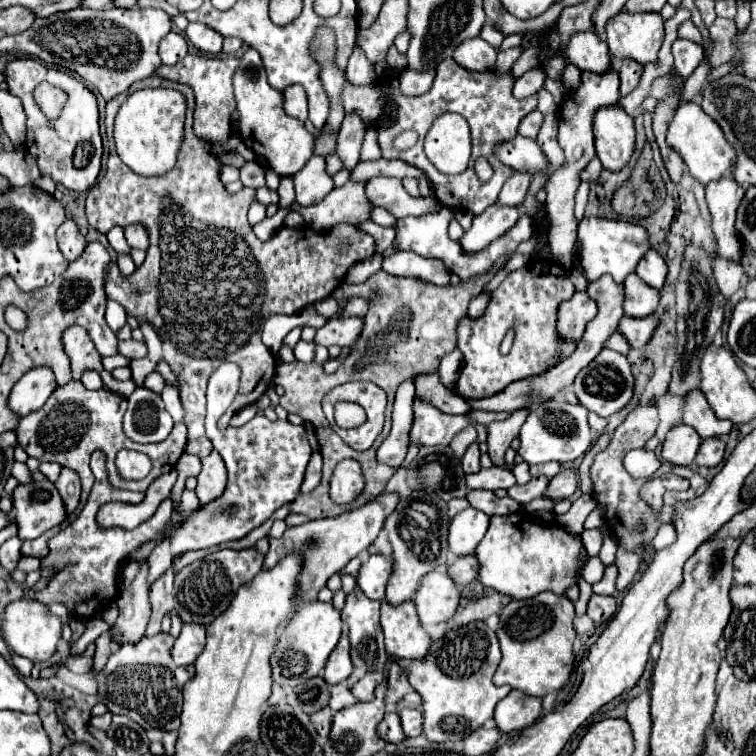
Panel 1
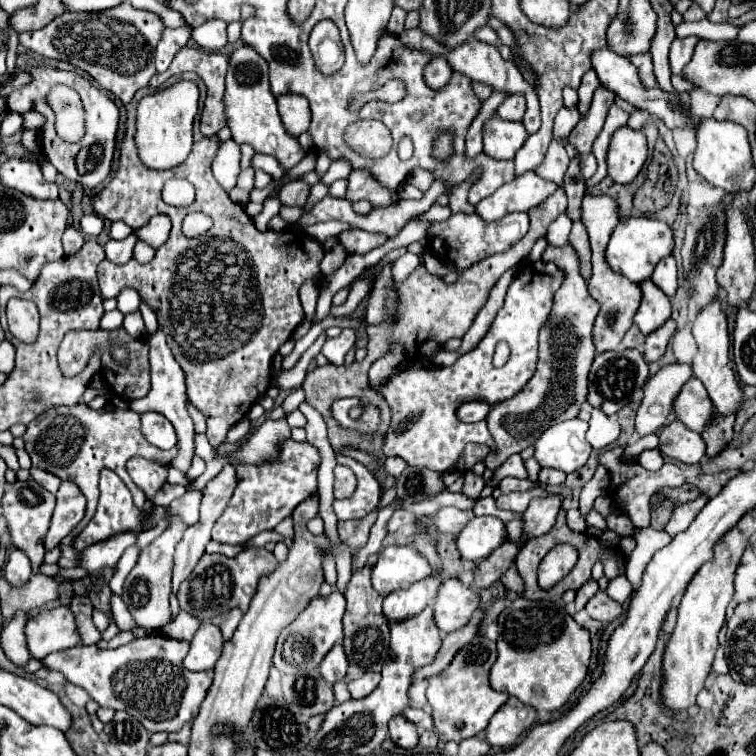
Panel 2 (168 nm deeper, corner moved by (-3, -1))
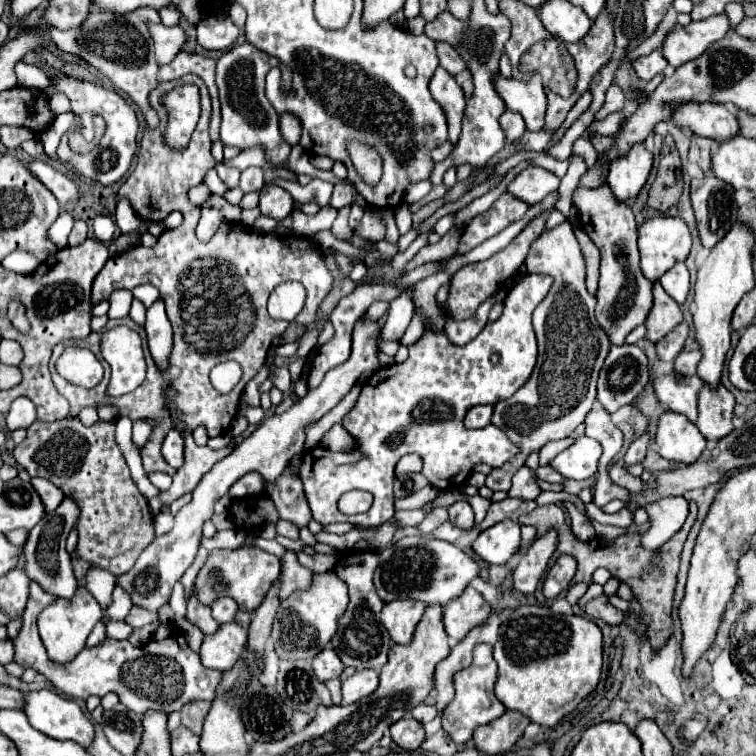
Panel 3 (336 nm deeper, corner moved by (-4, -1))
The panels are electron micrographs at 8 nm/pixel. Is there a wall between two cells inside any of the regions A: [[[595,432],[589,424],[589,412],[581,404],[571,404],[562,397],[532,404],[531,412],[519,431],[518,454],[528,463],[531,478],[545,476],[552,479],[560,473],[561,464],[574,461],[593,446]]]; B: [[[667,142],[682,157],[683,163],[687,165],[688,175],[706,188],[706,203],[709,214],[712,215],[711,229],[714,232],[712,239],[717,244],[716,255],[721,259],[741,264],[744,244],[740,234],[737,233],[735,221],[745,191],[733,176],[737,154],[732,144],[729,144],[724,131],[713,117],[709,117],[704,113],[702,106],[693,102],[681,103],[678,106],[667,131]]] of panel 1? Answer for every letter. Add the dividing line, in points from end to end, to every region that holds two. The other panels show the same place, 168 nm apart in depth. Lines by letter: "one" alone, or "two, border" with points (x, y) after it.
A: two, border (560, 464), (555, 461), (549, 461), (529, 466)
B: two, border (732, 176), (724, 175), (705, 186)

